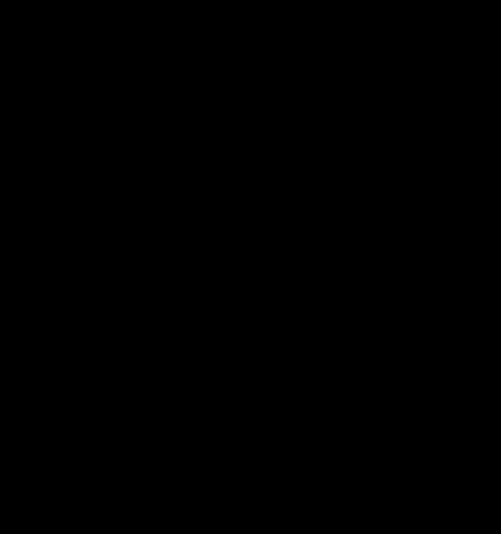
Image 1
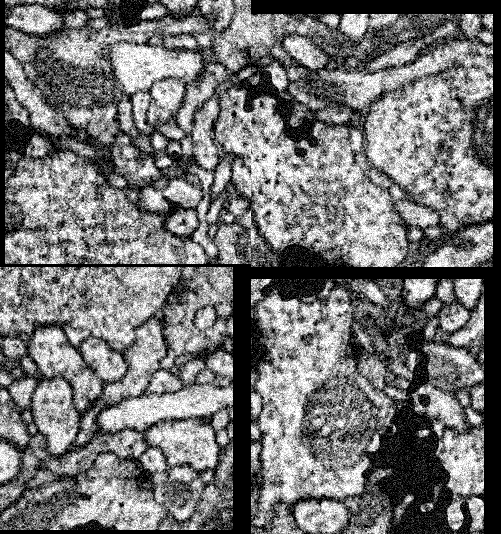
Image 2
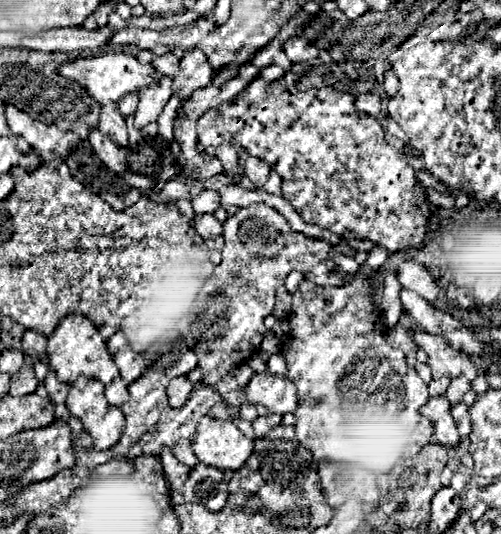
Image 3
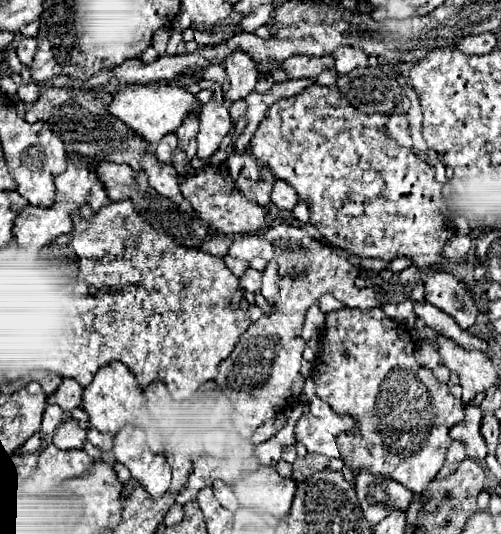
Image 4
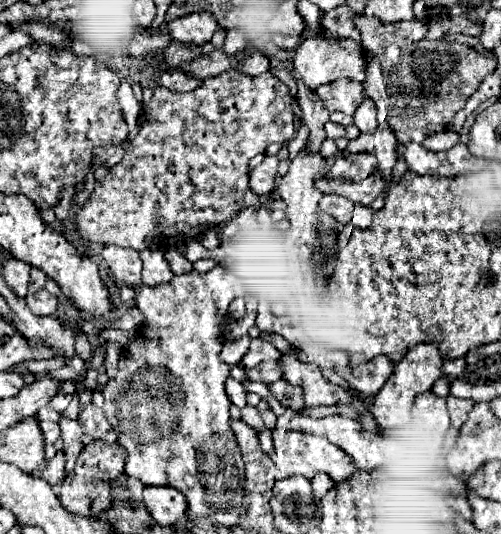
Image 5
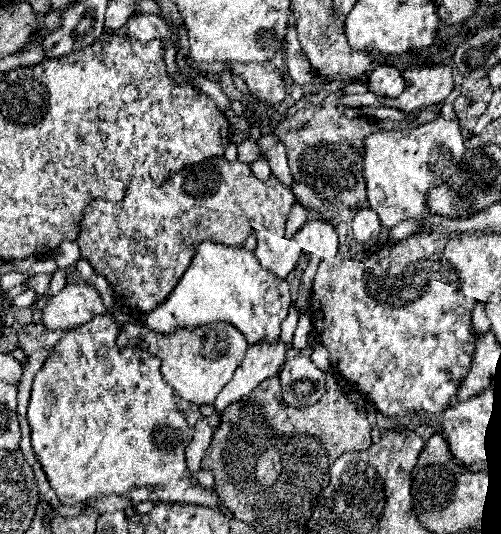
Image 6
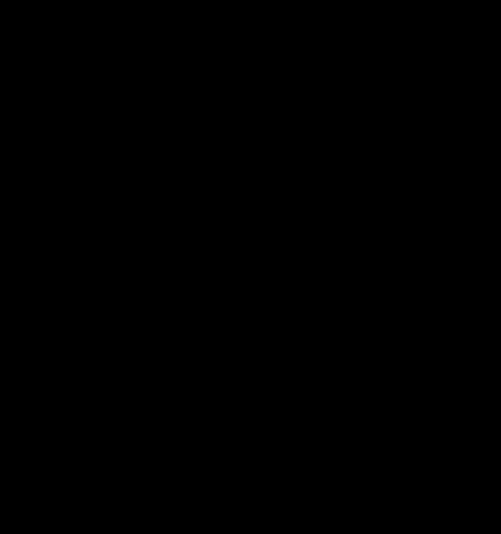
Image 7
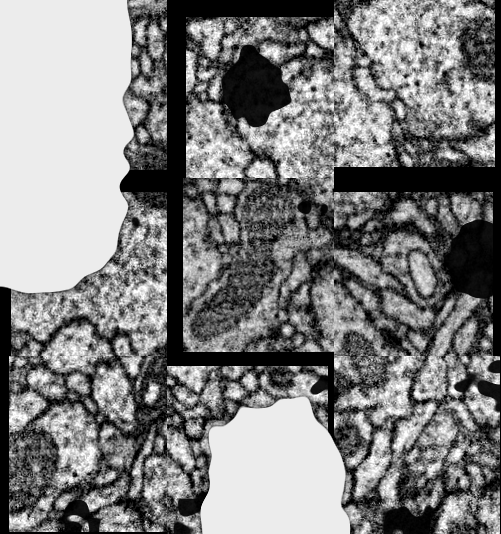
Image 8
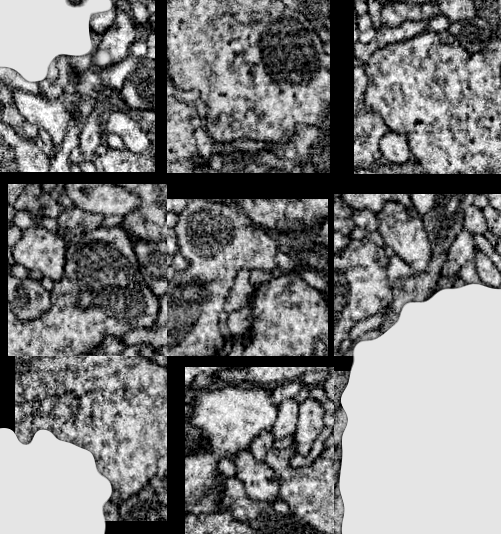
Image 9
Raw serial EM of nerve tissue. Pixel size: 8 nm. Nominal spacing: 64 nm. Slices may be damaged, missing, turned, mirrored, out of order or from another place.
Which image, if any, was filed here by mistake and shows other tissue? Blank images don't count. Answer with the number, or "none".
6

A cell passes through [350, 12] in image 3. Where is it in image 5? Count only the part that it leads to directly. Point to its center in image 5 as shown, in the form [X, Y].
[143, 10]

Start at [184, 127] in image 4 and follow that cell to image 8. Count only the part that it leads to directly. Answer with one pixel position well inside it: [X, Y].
[156, 37]

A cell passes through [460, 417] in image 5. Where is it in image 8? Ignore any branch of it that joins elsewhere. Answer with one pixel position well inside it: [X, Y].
[77, 383]

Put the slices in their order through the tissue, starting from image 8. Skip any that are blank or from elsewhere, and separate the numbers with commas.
8, 9, 4, 3, 2, 5

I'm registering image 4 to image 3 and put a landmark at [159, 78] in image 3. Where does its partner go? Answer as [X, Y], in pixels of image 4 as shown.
[217, 112]

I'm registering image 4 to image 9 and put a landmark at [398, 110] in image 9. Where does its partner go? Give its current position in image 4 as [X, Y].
[289, 160]

